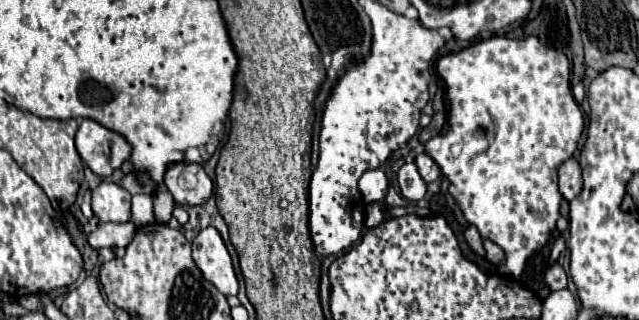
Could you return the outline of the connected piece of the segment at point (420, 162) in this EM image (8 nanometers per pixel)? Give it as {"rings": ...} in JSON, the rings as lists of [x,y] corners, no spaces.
{"rings":[[[419,154],[415,158],[415,164],[417,164],[419,174],[421,174],[421,178],[425,182],[433,182],[433,180],[437,180],[441,176],[441,168],[437,166],[437,162],[429,154]]]}

